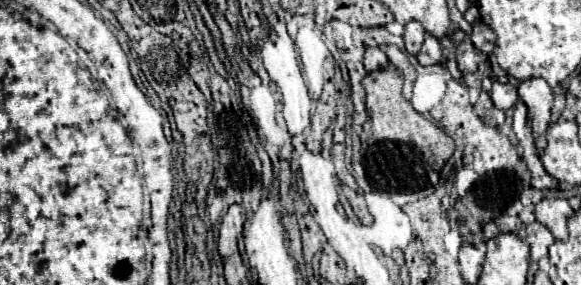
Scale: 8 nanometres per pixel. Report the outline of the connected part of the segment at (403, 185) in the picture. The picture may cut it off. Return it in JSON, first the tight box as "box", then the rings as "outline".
{"box":[362,65,456,193],"outline":[[[392,65],[382,71],[372,71],[362,79],[362,85],[366,89],[366,113],[368,113],[368,121],[364,125],[364,139],[362,139],[364,169],[366,169],[368,183],[378,191],[388,191],[388,193],[420,191],[420,189],[432,187],[438,181],[444,163],[450,159],[450,155],[456,149],[454,141],[438,125],[434,125],[432,121],[422,117],[410,105],[410,101],[404,99],[402,81],[404,81],[402,73]]]}

